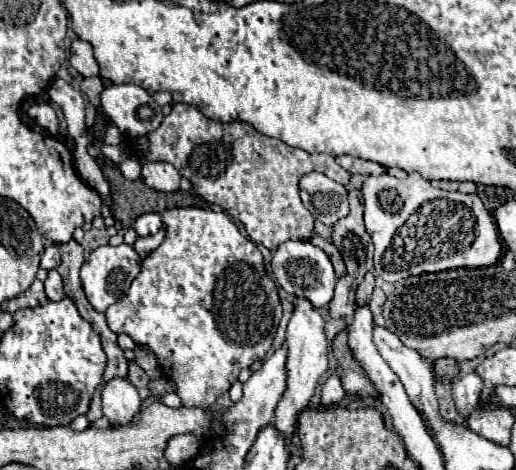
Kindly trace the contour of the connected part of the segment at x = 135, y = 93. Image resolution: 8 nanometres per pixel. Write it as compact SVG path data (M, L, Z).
M109 85L109 87L105 87L105 91L101 93L101 107L107 113L107 117L131 137L145 135L147 131L155 131L163 121L161 107L155 103L155 99L145 89L141 89L137 85Z

